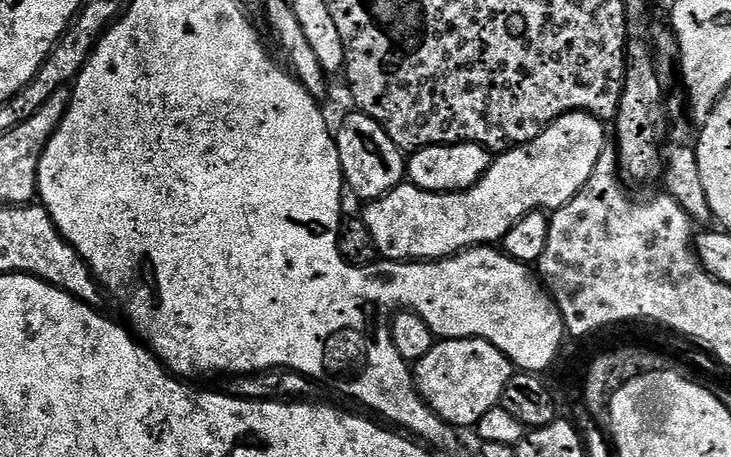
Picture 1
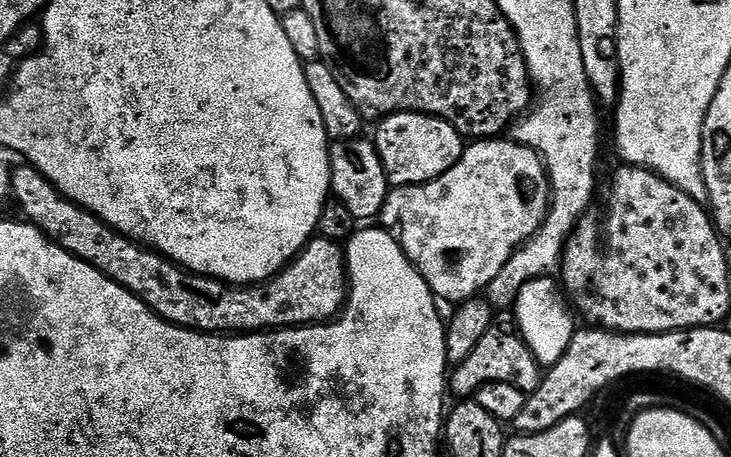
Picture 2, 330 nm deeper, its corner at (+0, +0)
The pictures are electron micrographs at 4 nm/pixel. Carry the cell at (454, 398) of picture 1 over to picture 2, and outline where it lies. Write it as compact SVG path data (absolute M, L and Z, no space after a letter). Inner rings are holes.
M508 310L501 311L498 319L490 330L482 337L482 342L474 346L470 356L461 364L455 365L450 372L450 392L456 398L475 397L476 391L484 384L490 382L510 382L516 384L518 390L530 394L538 390L542 379L542 366L536 361L536 356L528 348L517 329L513 313Z

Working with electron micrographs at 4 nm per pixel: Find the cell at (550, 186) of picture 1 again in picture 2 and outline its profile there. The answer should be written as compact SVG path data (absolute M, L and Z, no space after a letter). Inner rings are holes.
M489 138L469 143L465 147L464 153L460 155L460 161L450 170L446 170L446 174L442 174L437 180L431 180L425 184L411 184L405 188L393 187L388 193L387 200L384 201L382 224L383 227L388 229L390 235L400 243L406 258L410 258L410 262L418 270L418 274L422 274L422 278L426 278L426 282L433 294L441 301L452 300L451 302L459 302L461 300L471 300L477 294L483 293L488 284L494 282L494 278L498 278L498 270L502 270L502 266L506 266L506 262L510 262L510 258L514 253L542 227L544 219L548 216L549 203L548 171L544 169L544 162L540 159L538 153L526 146L517 144L511 138Z

